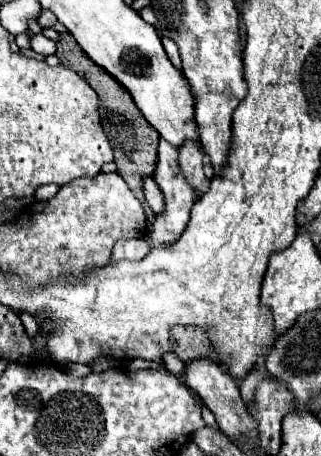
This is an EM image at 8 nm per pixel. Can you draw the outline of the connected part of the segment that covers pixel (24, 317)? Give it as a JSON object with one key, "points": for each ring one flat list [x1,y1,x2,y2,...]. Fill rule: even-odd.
{"points":[[22,313,19,317,25,327,26,334,28,334,30,338,34,338,39,332,37,319,28,313]]}

